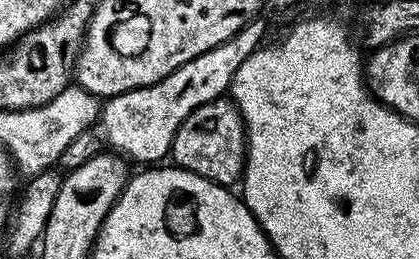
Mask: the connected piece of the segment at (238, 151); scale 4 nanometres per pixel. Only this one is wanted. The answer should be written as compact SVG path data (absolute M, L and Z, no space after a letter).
M222 98L196 108L175 134L171 160L176 167L199 174L212 184L236 185L245 171L245 120L237 105Z

